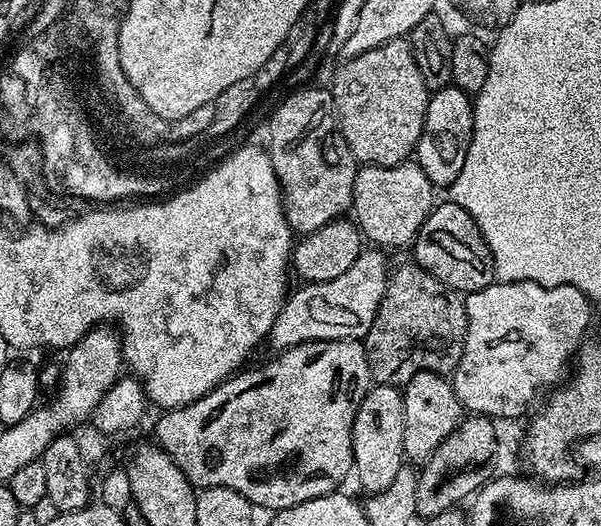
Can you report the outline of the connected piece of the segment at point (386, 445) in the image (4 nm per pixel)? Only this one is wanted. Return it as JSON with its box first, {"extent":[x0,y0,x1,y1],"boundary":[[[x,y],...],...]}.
{"extent":[352,384,405,494],"boundary":[[[373,384],[358,407],[352,432],[352,464],[354,477],[360,480],[361,487],[366,491],[365,494],[381,493],[405,464],[402,443],[403,402],[404,394],[397,386]]]}

